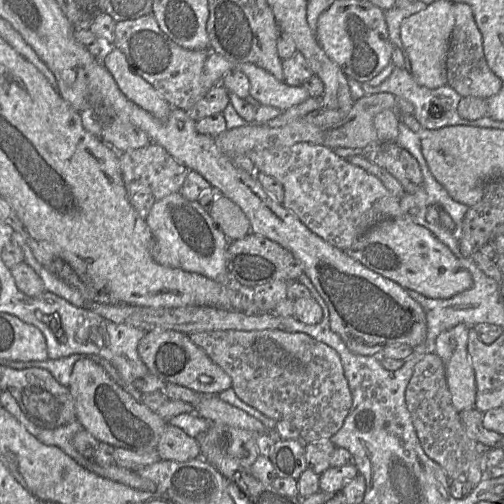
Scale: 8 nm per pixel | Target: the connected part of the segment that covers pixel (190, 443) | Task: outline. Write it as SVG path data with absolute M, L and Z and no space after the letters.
M168 423L156 450L162 460L186 462L201 456L198 440Z

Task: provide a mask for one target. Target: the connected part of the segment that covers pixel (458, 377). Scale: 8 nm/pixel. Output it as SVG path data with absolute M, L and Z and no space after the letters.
M458 324L445 330L438 335L434 345L434 353L445 365L448 389L457 412L475 407L475 372L467 350L469 328Z

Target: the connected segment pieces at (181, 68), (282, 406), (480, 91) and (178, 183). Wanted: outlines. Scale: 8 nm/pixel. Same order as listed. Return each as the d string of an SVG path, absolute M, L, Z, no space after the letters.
M152 13L116 22L112 46L125 54L131 71L150 83L173 108L188 110L209 90L202 84L202 72L210 49L189 50L179 46L161 30Z
M219 330L189 335L232 379L232 388L246 404L276 421L285 420L299 431L303 444L330 439L342 427L352 406L352 395L337 352L307 334L282 330Z
M454 2L453 12L455 24L446 58L447 85L462 97L489 99L499 93L502 81L488 65L482 36L476 24L472 8L466 3Z
M148 145L119 153L120 170L128 200L137 214L146 219L153 204L162 198L180 191L188 169L174 159L162 146Z

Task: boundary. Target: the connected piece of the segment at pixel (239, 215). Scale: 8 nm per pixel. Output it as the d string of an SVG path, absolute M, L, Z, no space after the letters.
M222 195L208 211L211 218L229 241L251 233L251 224L241 208Z

